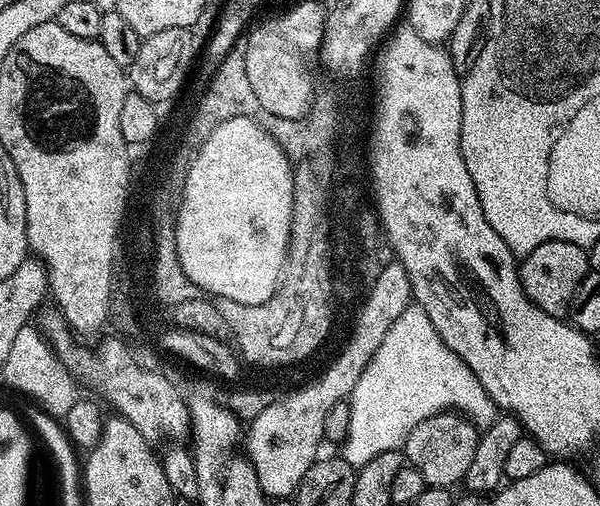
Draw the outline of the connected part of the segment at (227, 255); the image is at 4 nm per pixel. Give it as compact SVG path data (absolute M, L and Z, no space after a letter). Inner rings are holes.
M243 116L225 121L222 127L217 128L217 137L211 139L207 152L199 159L192 158L190 160L193 176L187 187L186 202L189 205L189 210L179 227L179 234L176 236L177 253L185 277L208 296L235 299L241 305L261 305L265 301L269 301L269 297L273 297L273 293L278 289L279 280L283 278L283 272L287 266L287 247L291 244L291 218L297 198L294 191L294 173L291 159L288 158L287 152L283 150L280 140L275 135L274 137L271 136L257 120L258 118L252 118L252 116Z

